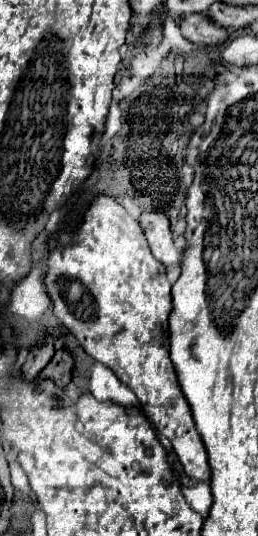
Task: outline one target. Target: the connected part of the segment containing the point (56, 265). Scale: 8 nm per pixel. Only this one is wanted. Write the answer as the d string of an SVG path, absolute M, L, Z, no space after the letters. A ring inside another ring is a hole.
M96 196L76 232L60 232L56 238L50 238L48 274L44 284L54 302L56 318L76 336L76 340L94 360L114 370L114 374L138 396L144 416L156 426L158 434L170 440L172 450L176 452L176 456L184 466L184 472L192 480L210 482L206 448L196 430L190 404L178 384L174 364L170 360L168 316L172 310L172 294L170 294L172 284L166 278L166 268L158 260L166 268L178 266L182 262L182 252L176 250L172 242L168 218L160 212L142 212L138 224L122 208L122 204L116 202L116 198Z

